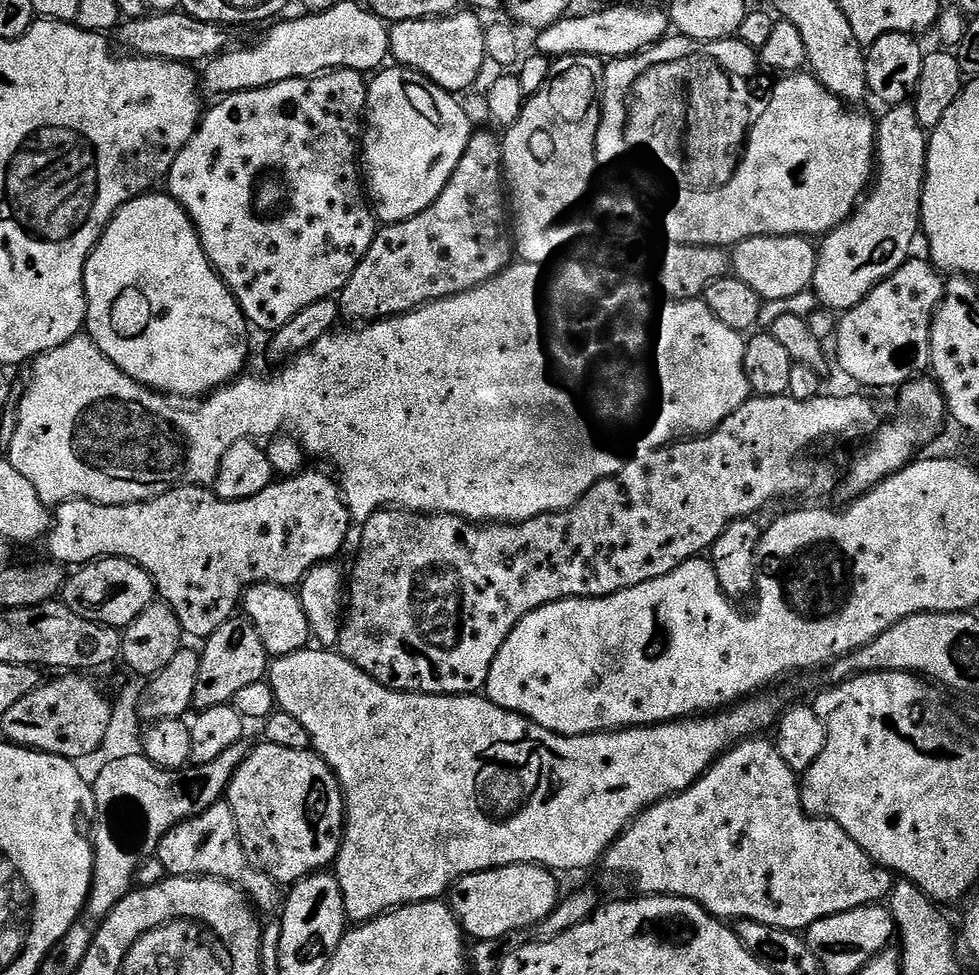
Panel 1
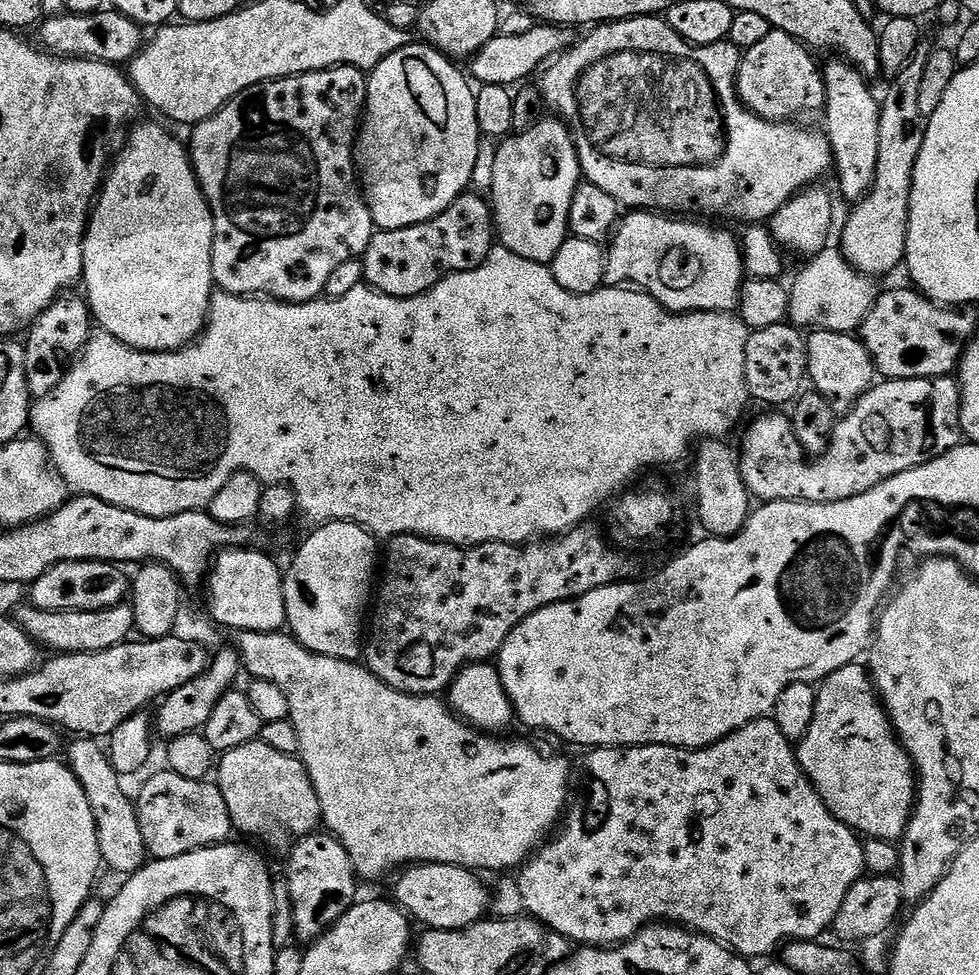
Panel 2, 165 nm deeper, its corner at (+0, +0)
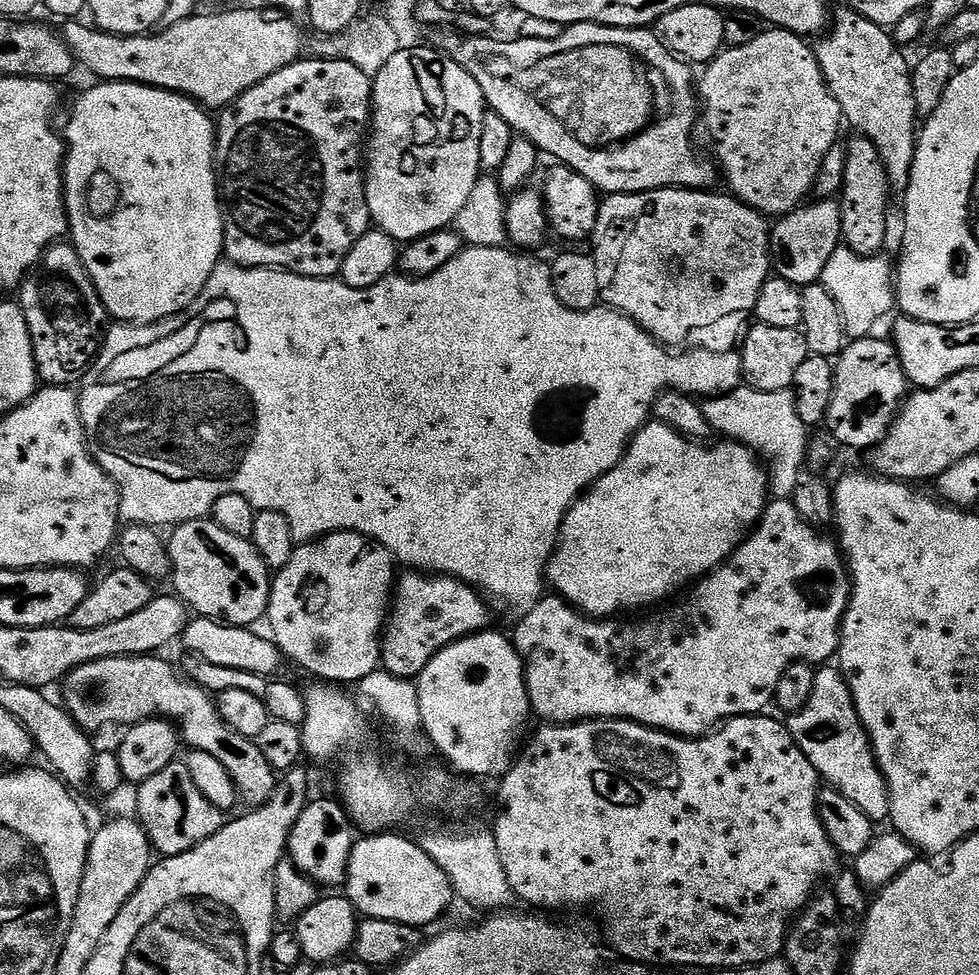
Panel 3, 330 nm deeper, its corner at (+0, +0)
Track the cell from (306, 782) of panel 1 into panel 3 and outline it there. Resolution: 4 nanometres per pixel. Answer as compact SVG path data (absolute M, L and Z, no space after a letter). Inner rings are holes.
M156 654L127 656L78 666L78 670L74 670L62 681L63 707L68 709L78 726L89 734L96 734L99 728L108 728L111 724L131 726L157 717L178 721L183 743L189 749L214 754L214 758L226 766L243 803L244 800L248 806L266 803L276 790L278 773L270 766L270 762L266 762L266 758L262 758L262 750L258 750L255 740L247 740L242 734L230 730L210 693L192 683L191 679L183 675L176 676L175 670L160 659L164 658Z

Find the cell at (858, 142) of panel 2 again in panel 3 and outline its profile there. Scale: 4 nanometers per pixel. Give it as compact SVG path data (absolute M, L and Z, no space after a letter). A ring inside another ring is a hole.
M859 134L851 138L853 140L846 144L848 153L844 159L844 191L839 201L842 244L854 250L854 254L878 256L885 251L884 243L888 240L888 175L882 166L882 158L878 158L878 150L874 150L874 142Z

